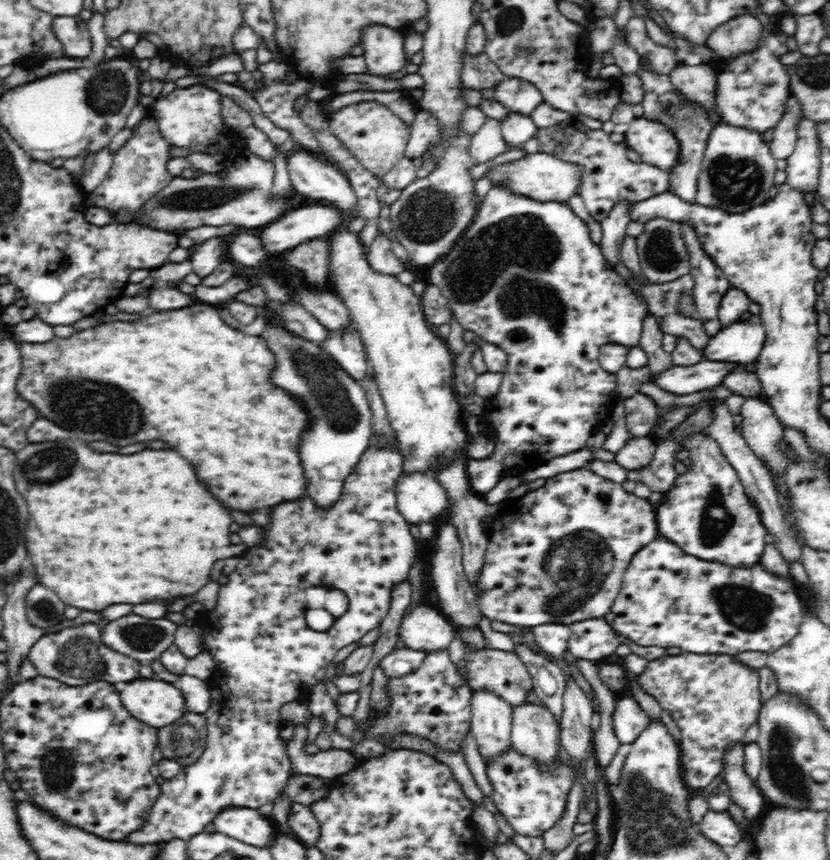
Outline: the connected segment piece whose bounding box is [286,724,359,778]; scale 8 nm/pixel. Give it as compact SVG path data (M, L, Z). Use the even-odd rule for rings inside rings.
M307 724L295 726L292 738L286 742L286 750L291 760L291 768L300 774L334 778L350 772L359 761L355 753L338 748L332 748L329 753L306 753L304 740L308 738Z

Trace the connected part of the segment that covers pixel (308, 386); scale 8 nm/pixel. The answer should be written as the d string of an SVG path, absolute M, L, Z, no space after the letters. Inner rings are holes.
M264 307L259 308L257 314L266 322L260 336L266 338L276 358L276 370L272 374L274 386L290 392L312 416L312 424L306 434L302 434L300 458L310 498L319 508L330 510L342 496L343 482L354 472L370 446L372 409L366 391L320 345L288 331L282 317L268 321L270 313Z

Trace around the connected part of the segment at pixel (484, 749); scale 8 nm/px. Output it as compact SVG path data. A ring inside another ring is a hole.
M488 689L473 691L471 733L486 764L511 746L513 707Z

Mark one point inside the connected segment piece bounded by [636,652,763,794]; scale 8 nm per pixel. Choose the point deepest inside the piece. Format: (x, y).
(713, 698)

